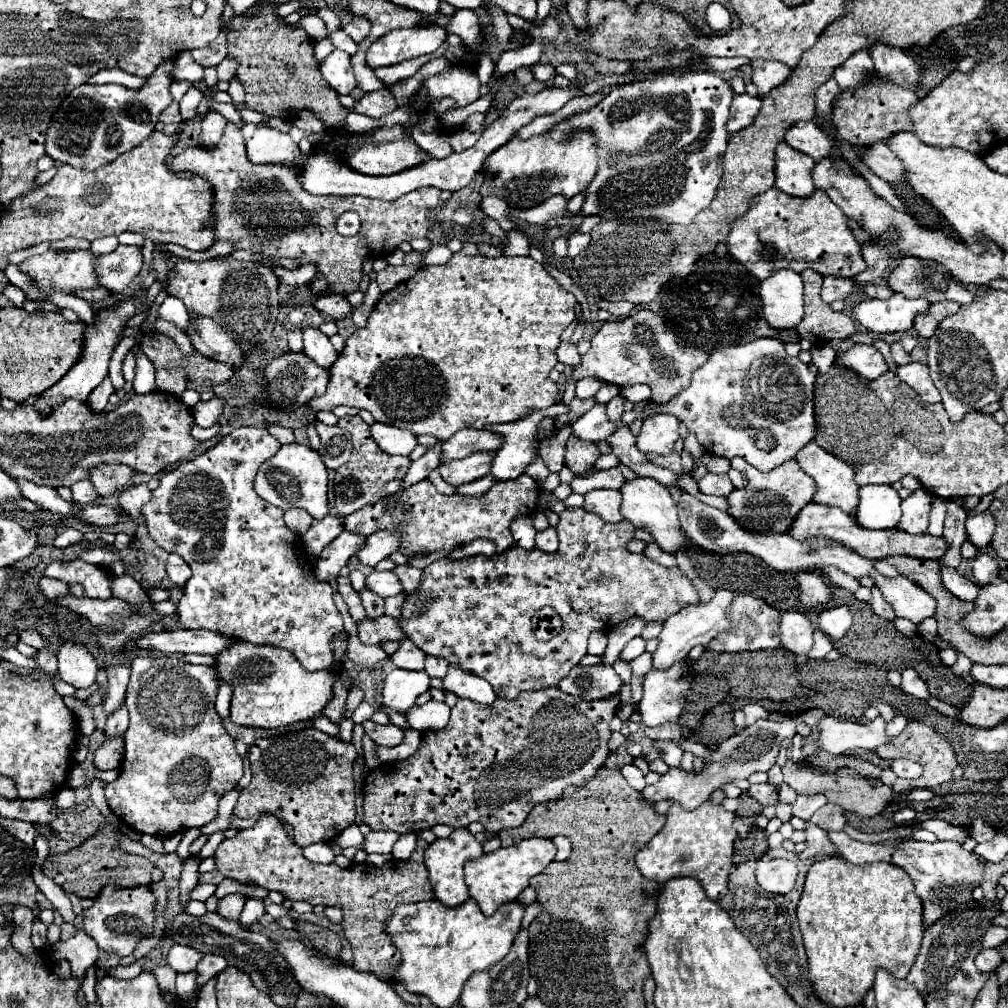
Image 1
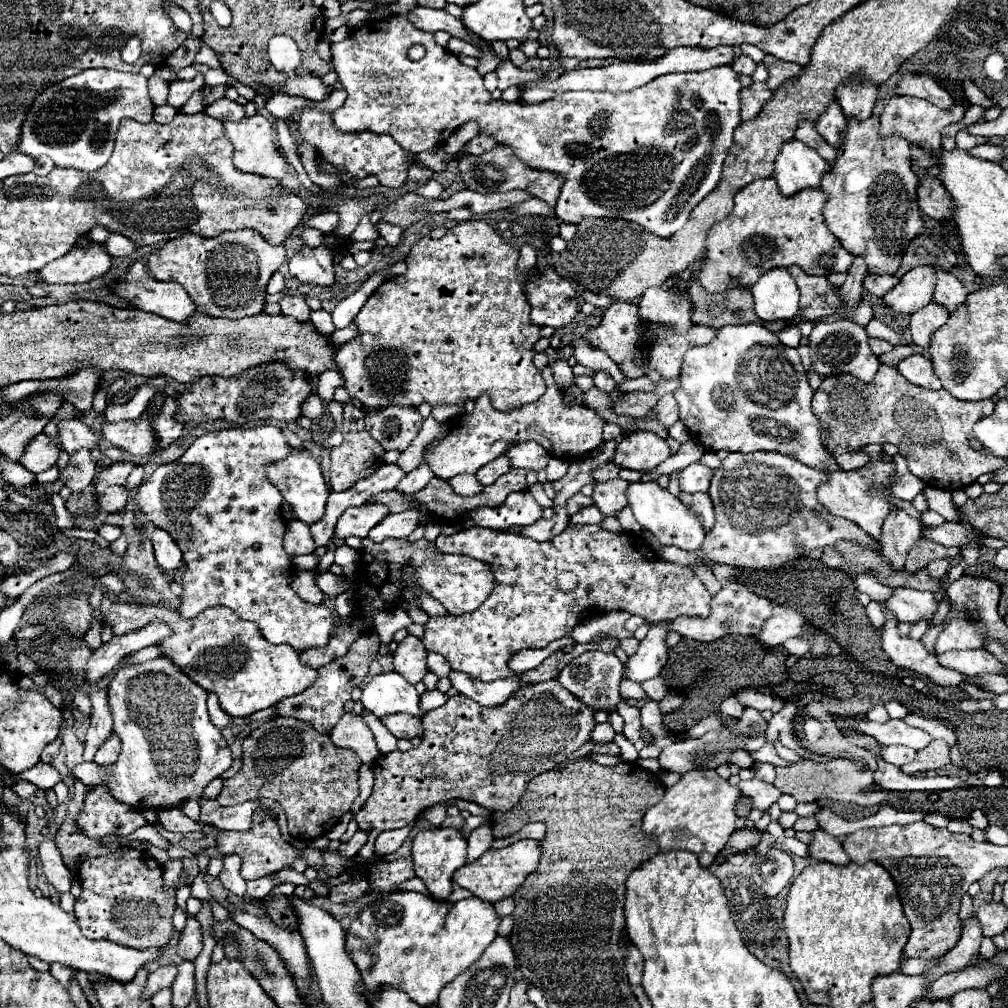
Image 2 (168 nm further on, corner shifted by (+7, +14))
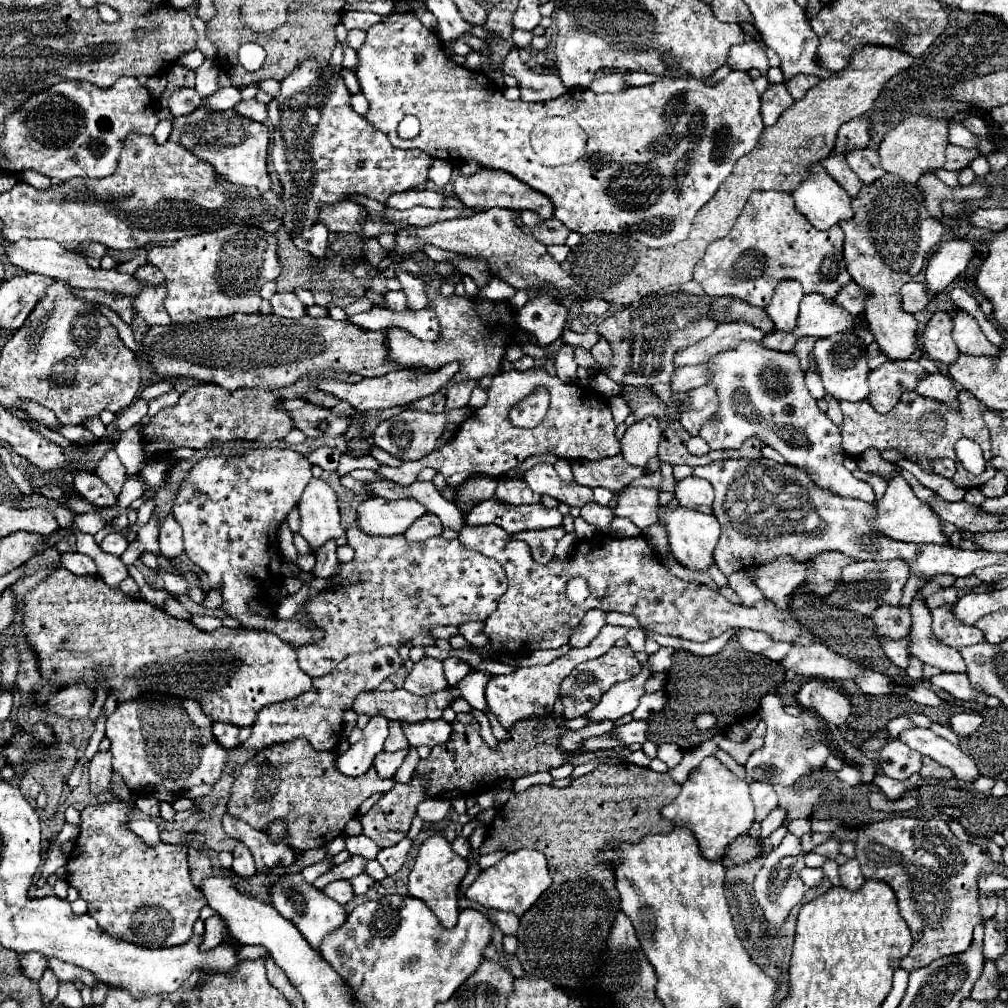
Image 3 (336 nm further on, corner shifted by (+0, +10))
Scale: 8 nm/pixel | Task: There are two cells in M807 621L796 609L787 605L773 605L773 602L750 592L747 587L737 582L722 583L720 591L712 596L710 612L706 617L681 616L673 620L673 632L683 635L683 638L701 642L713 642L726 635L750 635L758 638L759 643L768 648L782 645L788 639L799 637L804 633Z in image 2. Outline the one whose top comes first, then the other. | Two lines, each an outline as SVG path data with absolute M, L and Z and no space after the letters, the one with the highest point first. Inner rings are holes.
M737 582L722 583L720 591L712 596L710 612L706 617L681 616L673 620L673 632L683 635L683 638L694 639L701 642L713 642L726 635L758 636L766 620L773 613L773 602L762 596L750 592L747 587Z
M774 605L772 615L766 620L763 629L756 638L768 648L782 645L788 639L804 633L807 621L796 609L787 605Z

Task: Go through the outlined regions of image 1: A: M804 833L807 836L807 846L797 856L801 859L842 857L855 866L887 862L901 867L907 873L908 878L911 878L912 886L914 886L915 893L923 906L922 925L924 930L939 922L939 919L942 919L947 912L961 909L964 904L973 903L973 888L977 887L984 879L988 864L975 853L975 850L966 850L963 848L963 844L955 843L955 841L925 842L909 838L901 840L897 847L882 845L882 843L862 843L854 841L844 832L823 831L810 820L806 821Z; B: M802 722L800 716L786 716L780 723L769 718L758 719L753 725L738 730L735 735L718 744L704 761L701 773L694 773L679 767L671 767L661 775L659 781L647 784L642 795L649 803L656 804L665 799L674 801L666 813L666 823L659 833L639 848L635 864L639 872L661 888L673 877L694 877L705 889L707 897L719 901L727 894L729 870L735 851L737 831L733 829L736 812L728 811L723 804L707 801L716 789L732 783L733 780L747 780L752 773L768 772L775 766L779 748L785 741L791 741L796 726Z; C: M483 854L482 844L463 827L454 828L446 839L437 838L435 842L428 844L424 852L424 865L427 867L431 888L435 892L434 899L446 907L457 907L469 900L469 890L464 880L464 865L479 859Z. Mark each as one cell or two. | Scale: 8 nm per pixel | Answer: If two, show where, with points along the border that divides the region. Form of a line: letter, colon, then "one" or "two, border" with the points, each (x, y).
A: two, border (828, 832), (827, 837), (837, 847), (837, 851), (841, 856)
B: two, border (706, 801), (692, 809), (687, 809), (678, 802), (674, 803)
C: one

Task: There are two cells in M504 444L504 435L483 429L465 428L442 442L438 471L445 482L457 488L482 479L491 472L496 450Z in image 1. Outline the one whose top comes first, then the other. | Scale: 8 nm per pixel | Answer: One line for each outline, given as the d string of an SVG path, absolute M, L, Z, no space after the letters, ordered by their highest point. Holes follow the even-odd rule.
M465 428L453 434L440 448L439 466L478 450L494 452L504 444L504 435L483 429Z
M478 450L464 458L459 458L446 465L438 466L438 471L445 482L457 488L482 479L491 472L496 452Z

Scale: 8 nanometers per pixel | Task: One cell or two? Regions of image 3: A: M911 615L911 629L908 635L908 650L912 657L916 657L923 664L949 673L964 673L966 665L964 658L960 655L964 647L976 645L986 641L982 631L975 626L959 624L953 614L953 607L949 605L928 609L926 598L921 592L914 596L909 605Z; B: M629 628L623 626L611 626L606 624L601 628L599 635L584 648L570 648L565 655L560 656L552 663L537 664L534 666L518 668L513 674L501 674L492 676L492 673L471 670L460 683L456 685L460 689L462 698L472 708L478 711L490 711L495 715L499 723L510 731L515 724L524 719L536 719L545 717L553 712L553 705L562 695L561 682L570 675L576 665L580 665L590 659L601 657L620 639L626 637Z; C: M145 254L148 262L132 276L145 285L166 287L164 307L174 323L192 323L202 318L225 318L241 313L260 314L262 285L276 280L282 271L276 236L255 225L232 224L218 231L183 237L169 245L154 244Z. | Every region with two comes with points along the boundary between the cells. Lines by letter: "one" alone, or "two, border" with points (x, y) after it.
A: two, border (930, 610), (930, 633), (940, 643), (947, 644), (959, 652)
B: two, border (492, 676), (484, 690), (486, 705), (490, 709)
C: two, border (148, 262), (151, 262), (160, 270), (165, 279), (164, 284)

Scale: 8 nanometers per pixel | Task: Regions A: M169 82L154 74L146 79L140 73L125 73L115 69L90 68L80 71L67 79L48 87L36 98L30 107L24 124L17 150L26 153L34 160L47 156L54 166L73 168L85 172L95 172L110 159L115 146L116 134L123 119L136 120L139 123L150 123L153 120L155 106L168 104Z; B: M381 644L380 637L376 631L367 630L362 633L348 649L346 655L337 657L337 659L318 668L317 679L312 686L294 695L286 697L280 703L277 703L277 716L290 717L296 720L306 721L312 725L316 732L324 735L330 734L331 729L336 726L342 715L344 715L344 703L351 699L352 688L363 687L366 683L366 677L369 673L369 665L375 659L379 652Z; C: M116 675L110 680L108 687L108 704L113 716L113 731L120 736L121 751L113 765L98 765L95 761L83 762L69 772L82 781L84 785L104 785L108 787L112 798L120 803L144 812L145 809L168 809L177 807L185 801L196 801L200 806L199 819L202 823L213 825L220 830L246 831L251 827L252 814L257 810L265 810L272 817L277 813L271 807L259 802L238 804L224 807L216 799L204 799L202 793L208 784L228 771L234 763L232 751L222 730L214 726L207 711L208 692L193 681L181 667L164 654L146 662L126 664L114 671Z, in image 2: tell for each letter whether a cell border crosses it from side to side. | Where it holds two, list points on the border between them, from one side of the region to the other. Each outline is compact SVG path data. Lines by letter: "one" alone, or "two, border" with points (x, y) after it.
A: two, border (149, 79), (148, 93), (154, 106)
B: one
C: one

